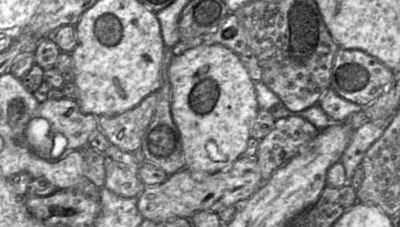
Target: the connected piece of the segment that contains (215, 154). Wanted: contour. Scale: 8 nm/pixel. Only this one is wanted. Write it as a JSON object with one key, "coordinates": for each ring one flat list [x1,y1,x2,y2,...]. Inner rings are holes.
{"coordinates":[[200,43,179,49,168,69,171,87,171,114,178,128,185,168,198,173,216,173,230,167,246,150,250,129,259,110,254,82,238,54,221,44]]}

